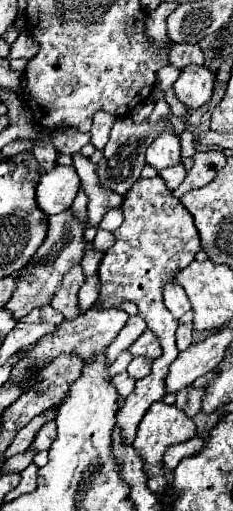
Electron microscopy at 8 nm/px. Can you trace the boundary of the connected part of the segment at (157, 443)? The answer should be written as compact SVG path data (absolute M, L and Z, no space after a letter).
M161 400L151 404L151 408L147 410L147 414L143 416L143 420L137 428L137 438L135 438L133 444L135 444L135 450L139 450L141 456L143 456L143 462L145 462L143 466L145 466L145 472L149 476L149 488L153 492L159 494L159 492L167 490L167 478L165 478L165 472L163 472L163 466L161 466L163 452L177 442L189 440L191 436L195 436L195 432L197 432L197 428L195 428L193 420L187 414L183 414L177 406L169 406Z

